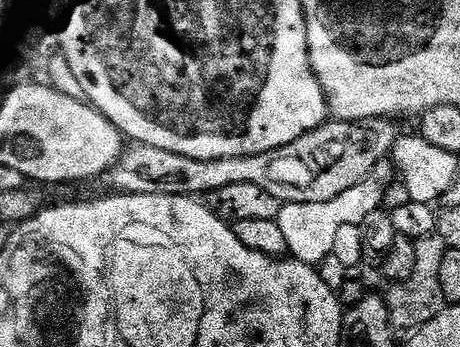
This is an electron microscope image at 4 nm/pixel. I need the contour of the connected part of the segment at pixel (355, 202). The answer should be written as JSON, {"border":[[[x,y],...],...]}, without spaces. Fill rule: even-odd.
{"border":[[[385,160],[377,164],[374,172],[356,184],[342,196],[334,196],[334,200],[326,200],[322,204],[290,204],[283,203],[280,207],[279,224],[286,235],[288,254],[295,261],[305,262],[307,266],[316,266],[326,260],[334,252],[334,240],[338,240],[338,232],[347,226],[363,227],[370,212],[384,206],[384,197],[388,186],[394,181],[394,167],[391,161]]]}

